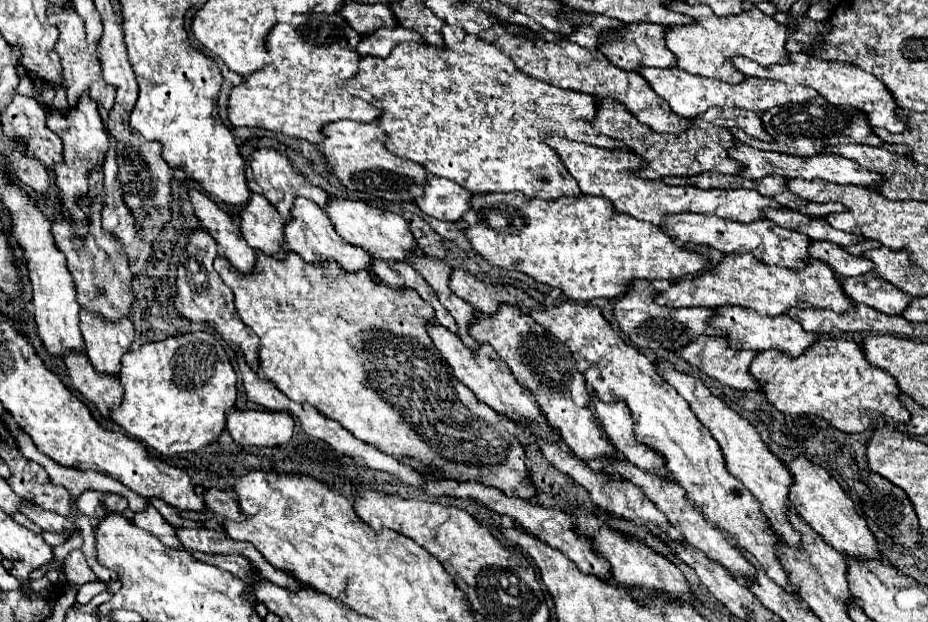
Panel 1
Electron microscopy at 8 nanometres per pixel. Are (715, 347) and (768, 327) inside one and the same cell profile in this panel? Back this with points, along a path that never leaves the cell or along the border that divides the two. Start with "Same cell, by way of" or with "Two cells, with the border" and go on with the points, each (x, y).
Two cells, with the border (723, 334), (726, 335), (729, 344), (734, 349), (753, 351), (754, 353), (757, 353)

